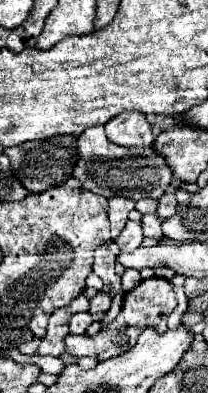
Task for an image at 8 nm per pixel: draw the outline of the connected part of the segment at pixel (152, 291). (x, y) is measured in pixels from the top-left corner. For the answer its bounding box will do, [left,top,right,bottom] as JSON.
[66,277,176,361]

